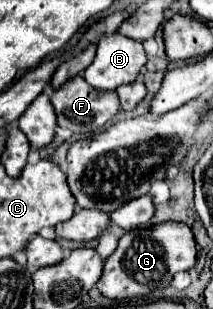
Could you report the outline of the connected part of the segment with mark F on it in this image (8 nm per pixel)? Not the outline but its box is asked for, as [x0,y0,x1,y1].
[52,75,120,135]

